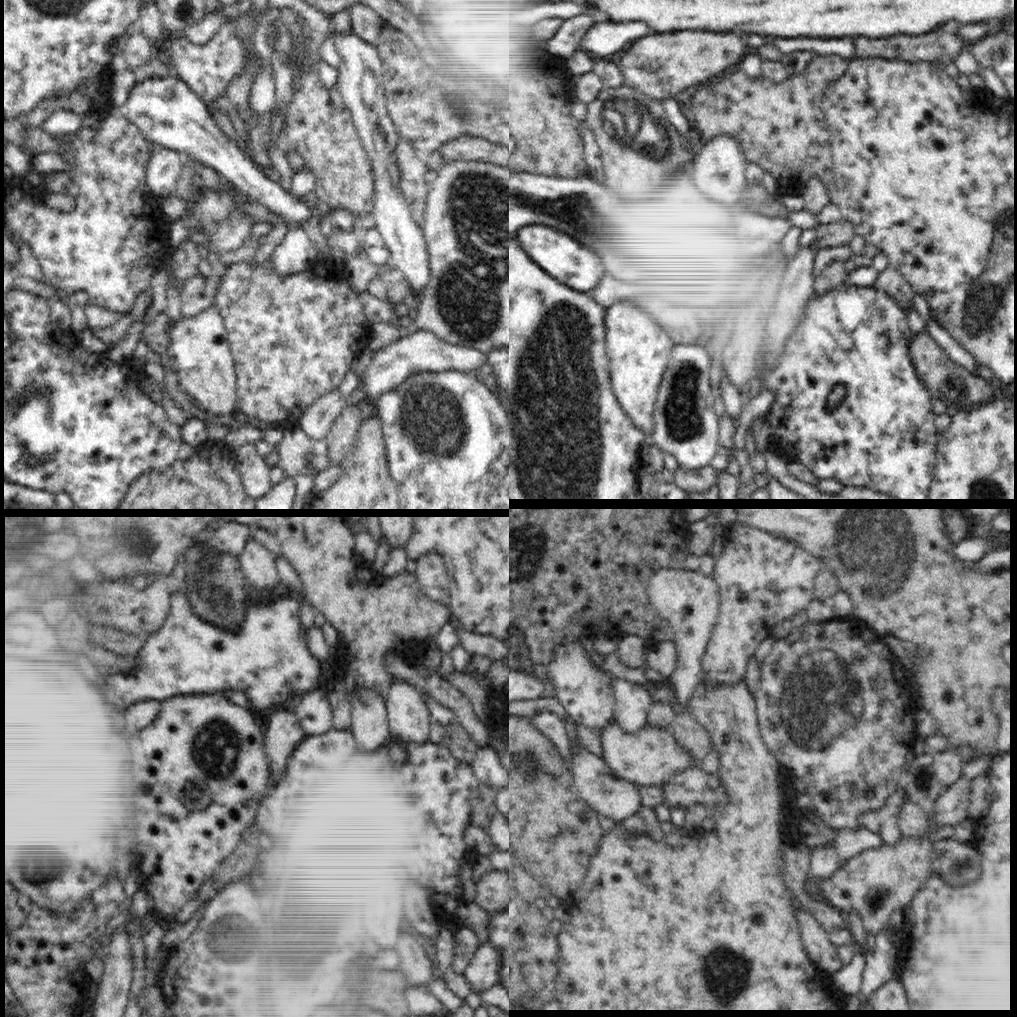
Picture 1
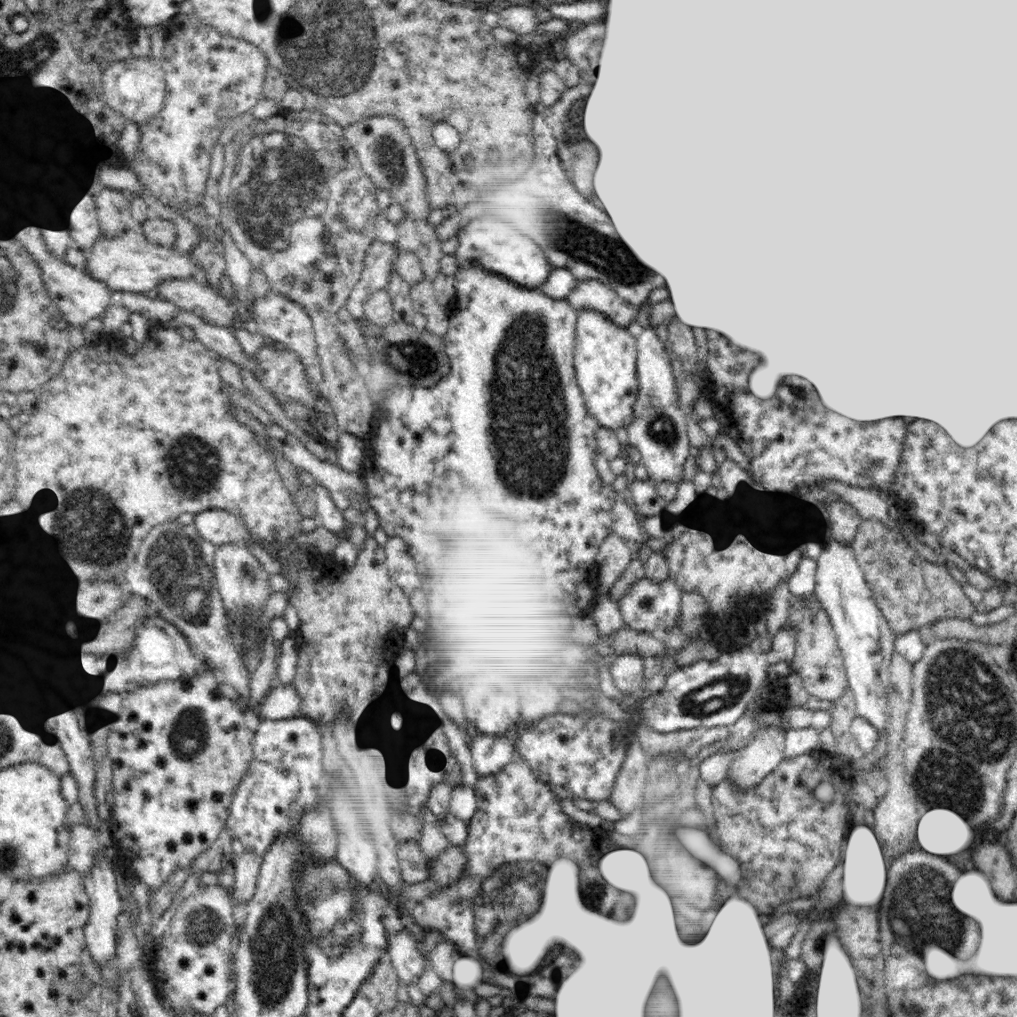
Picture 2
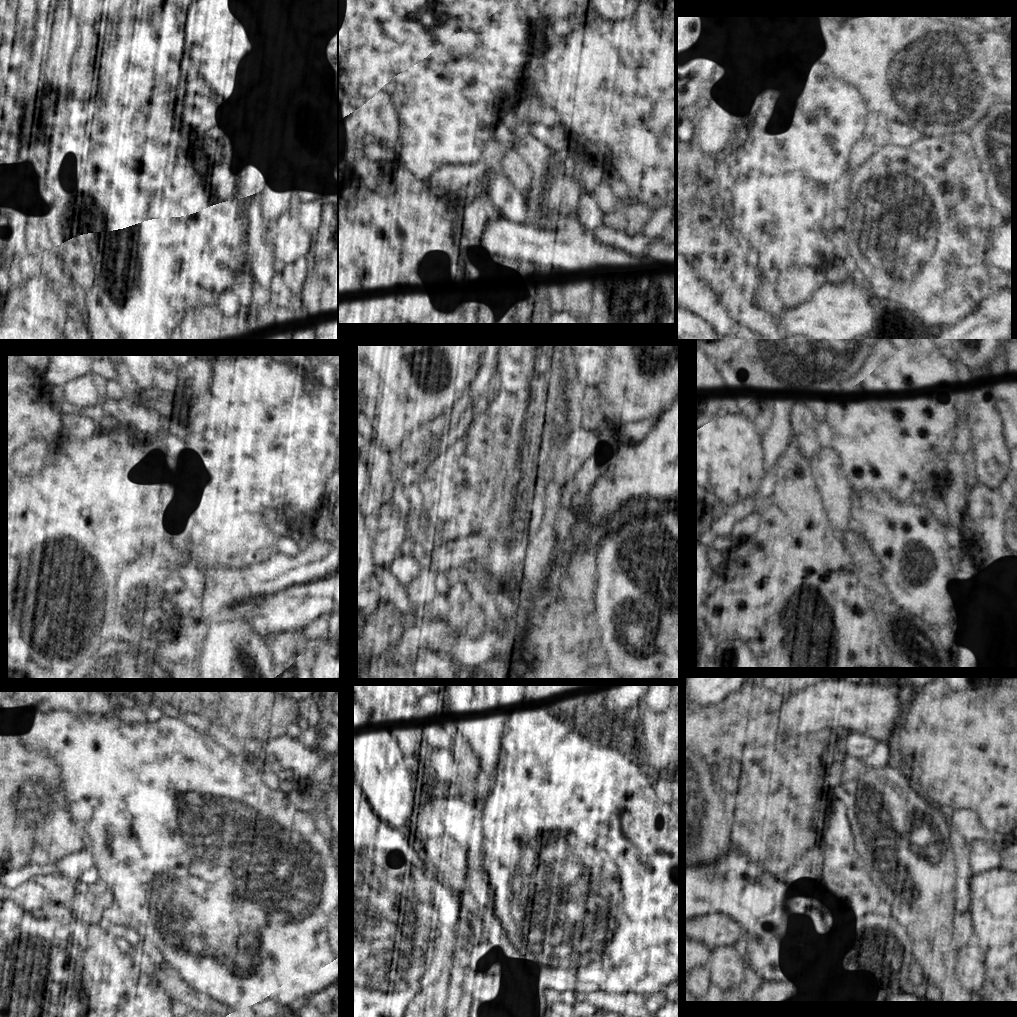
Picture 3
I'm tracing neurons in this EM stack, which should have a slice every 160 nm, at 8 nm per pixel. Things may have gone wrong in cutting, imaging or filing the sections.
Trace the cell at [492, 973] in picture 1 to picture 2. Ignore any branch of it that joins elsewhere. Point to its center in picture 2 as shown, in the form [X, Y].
[447, 963]

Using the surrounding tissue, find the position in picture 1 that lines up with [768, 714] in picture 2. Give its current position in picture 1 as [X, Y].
[288, 230]

